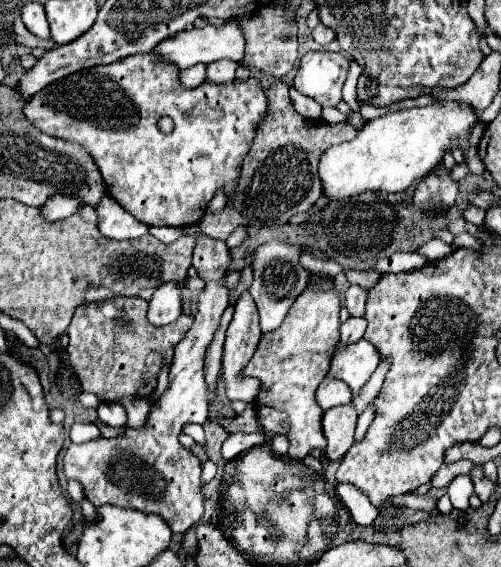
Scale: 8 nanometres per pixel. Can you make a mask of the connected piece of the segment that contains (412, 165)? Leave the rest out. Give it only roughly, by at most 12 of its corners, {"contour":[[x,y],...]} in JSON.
{"contour":[[437,99],[365,123],[319,163],[323,191],[397,193],[457,145],[471,173],[469,103]]}

